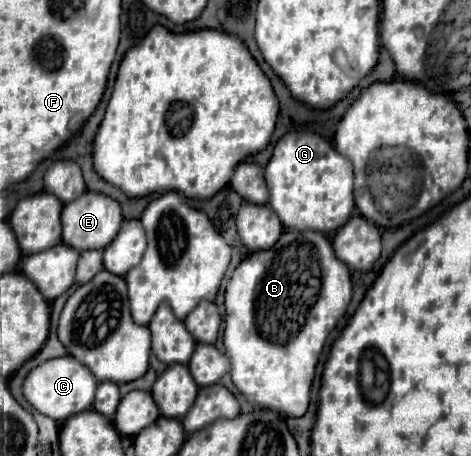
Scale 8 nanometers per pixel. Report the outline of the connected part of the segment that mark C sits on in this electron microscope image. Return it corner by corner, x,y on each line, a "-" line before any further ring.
64,356
64,358
54,358
54,360
48,360
48,362
36,366
26,376
22,390
24,390
24,398
32,406
36,406
36,410
40,410
40,414
50,416
56,422
64,422
72,414
92,408
96,386
98,386
98,382
96,382
96,378
92,378
92,372
86,366
76,362
72,356

